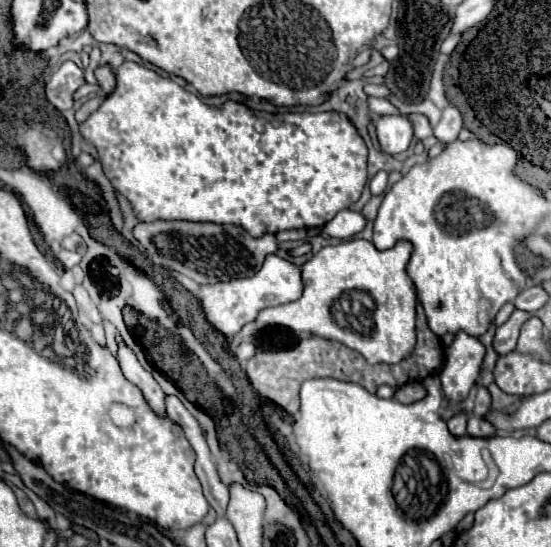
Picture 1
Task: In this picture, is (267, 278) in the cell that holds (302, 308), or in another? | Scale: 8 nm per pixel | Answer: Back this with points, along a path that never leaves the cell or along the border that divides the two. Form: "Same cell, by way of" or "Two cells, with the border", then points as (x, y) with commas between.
Two cells, with the border (229, 341), (237, 333), (240, 333), (244, 326), (252, 323), (263, 309), (284, 305), (299, 299), (303, 294), (300, 267)

